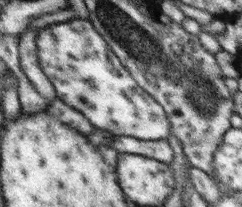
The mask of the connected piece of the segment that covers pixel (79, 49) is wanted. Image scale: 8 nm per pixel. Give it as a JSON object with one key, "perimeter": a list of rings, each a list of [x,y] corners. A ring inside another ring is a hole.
{"perimeter":[[[76,18],[43,25],[35,43],[40,68],[54,86],[57,98],[82,113],[96,129],[106,130],[115,137],[133,136],[138,140],[158,140],[170,136],[170,122],[162,106],[136,83],[89,19]]]}

